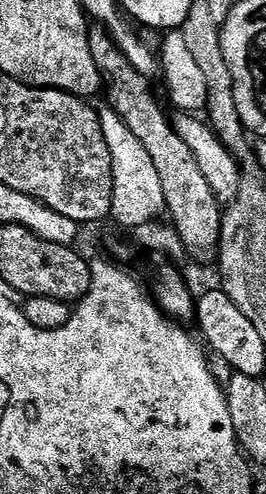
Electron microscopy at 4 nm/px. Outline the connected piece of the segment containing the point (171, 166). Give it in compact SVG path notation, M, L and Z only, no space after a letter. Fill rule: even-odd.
M93 26L88 33L90 53L94 57L94 65L98 65L103 90L108 91L107 106L122 117L126 129L142 141L146 153L150 153L150 161L154 161L154 169L158 169L158 177L162 180L162 197L167 218L175 227L182 241L186 255L197 259L200 263L217 262L220 254L220 230L224 224L224 211L214 197L214 189L202 177L202 165L198 165L198 157L194 157L194 149L178 137L173 120L168 119L156 95L152 92L153 84L142 73L134 69L134 65L126 59L122 49L118 47L107 28Z

